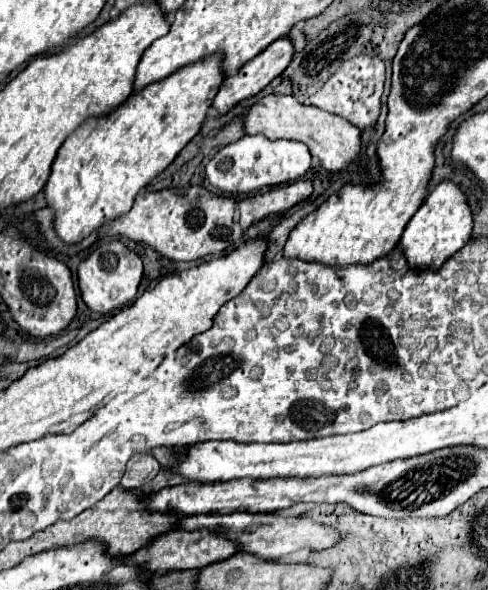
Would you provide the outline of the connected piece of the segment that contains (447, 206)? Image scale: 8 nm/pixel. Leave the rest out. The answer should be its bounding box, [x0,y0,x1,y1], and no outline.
[398,182,472,272]

